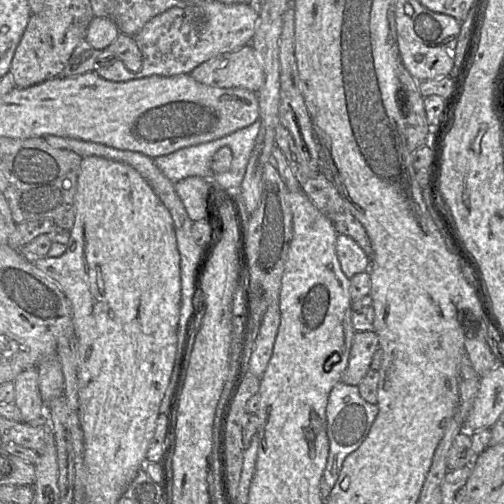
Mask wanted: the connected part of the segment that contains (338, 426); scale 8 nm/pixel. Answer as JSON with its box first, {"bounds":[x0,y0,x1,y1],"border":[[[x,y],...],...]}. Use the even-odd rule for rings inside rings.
{"bounds":[323,381,378,487],"border":[[[339,381],[330,391],[326,407],[329,452],[323,472],[323,477],[329,487],[334,487],[345,458],[357,450],[366,439],[377,414],[378,405],[365,401],[361,397],[357,385]]]}

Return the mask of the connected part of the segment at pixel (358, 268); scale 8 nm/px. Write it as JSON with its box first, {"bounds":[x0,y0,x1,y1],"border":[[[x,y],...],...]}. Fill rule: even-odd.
{"bounds":[336,234,370,279],"border":[[[338,234],[336,254],[342,271],[349,279],[370,269],[370,258],[359,244],[347,235]]]}

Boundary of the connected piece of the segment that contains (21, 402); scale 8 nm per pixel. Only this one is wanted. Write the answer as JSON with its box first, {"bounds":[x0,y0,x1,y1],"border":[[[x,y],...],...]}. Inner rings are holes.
{"bounds":[13,366,45,425],"border":[[[32,366],[23,370],[13,382],[14,403],[21,411],[22,422],[40,425],[45,418],[45,404],[39,390],[38,367]]]}

